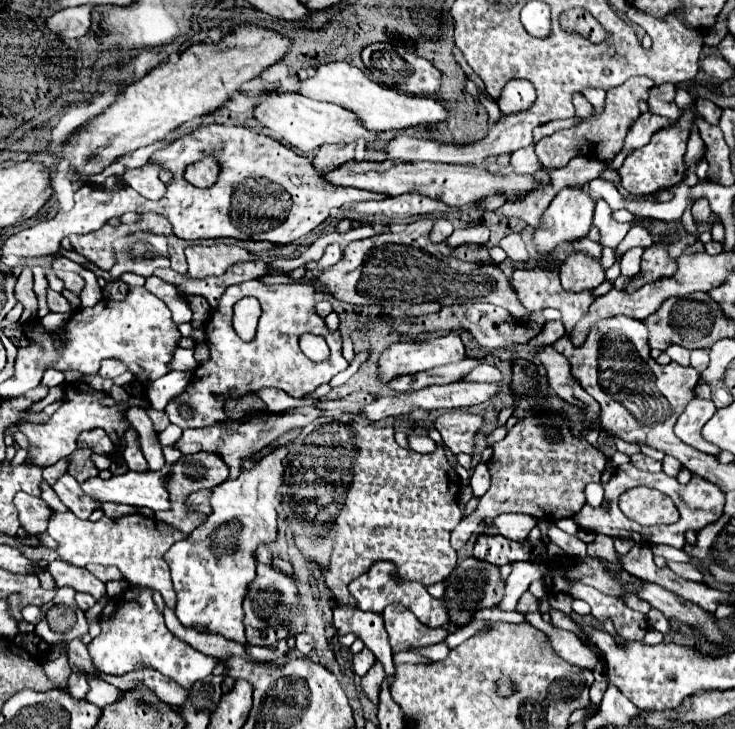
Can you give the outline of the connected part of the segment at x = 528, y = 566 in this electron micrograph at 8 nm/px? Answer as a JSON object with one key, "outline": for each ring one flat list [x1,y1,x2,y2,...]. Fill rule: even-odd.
{"outline":[[515,562,509,578,505,580,505,596,499,602,499,608,515,610,521,594,529,588,533,580,541,580,541,576,543,576,543,566,537,566,537,562]]}

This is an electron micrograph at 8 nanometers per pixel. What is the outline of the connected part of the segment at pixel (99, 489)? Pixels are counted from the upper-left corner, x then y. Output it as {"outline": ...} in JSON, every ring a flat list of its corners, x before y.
{"outline":[[173,446,169,448,169,456,165,456,165,466,159,472,127,472,121,476,111,476,109,480,103,478,91,478,87,482,81,484,81,488,91,494,93,498,101,500,101,502,117,502,117,504,131,504,131,506,145,506,153,512,157,510,169,510,169,490,167,490,167,480,171,476,171,468,175,462,179,462,179,450,175,450]]}

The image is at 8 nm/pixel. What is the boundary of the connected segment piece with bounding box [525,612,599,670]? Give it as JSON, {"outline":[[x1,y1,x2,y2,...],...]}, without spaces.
{"outline":[[539,612,525,614,525,622,529,622,531,626,535,626,539,630,543,630,549,636,555,652,559,652,559,656,565,658,567,662,571,662,575,666,581,666,581,668,591,668,591,670,599,662,599,656,593,650,583,648,579,644,579,638,573,632,567,632,567,630,561,630,561,628,553,628,549,622,545,622,541,618]]}

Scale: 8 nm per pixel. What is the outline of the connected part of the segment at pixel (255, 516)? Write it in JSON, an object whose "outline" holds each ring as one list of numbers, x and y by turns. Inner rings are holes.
{"outline":[[287,448,273,450,259,462,247,462,247,466,243,466,237,478,225,480,219,488,215,488,211,494,213,514,207,516,207,522,201,524,197,530,193,530,187,540,171,546,169,552,165,554,165,562,169,565,177,596,175,614,183,626,191,628,191,624,205,624,207,632,211,634,221,634,227,640,235,640,241,644,245,642,241,602,247,594,247,584,251,582,251,578,255,578,253,550,259,544,273,542,277,536,277,518,279,518,279,506,281,506,277,490,283,482,283,462,281,460,285,456,287,456]]}

